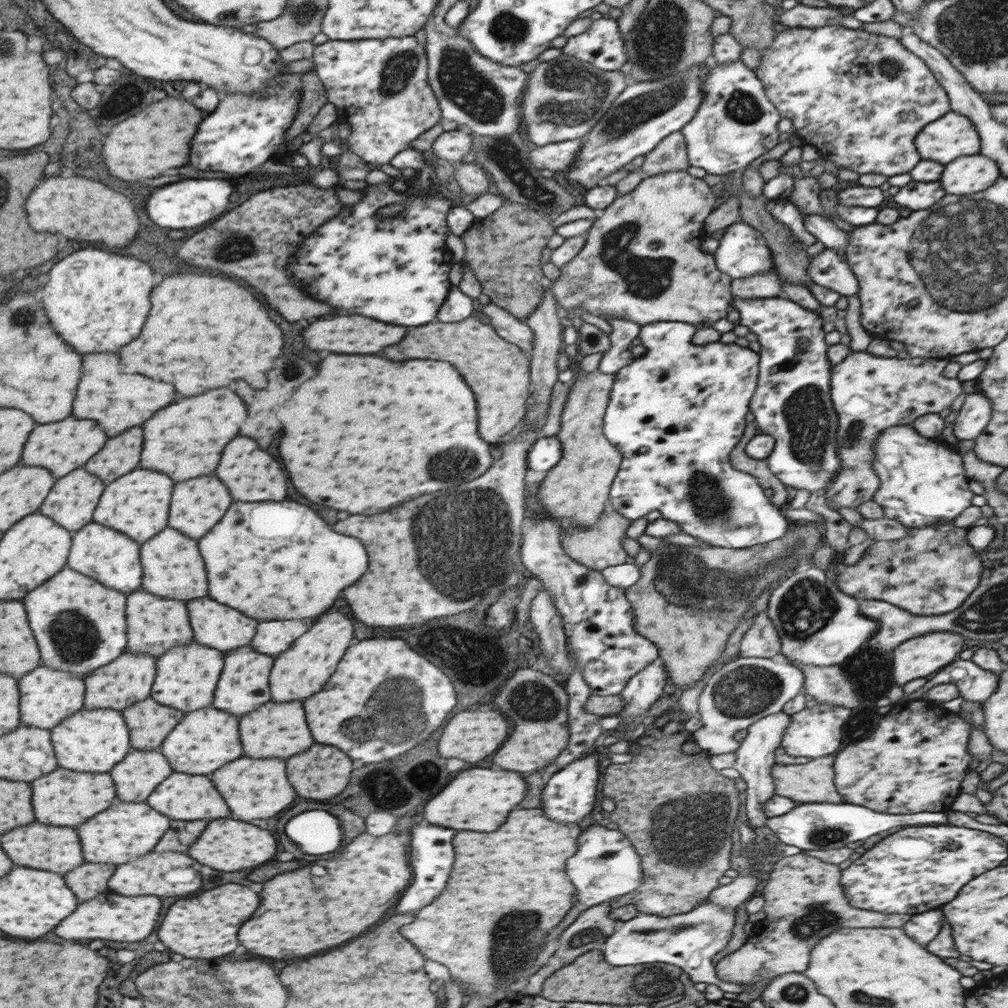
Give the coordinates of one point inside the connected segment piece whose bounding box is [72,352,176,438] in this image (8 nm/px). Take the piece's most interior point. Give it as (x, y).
(118, 401)

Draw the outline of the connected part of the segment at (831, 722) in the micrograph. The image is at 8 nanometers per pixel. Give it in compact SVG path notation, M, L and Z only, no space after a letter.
M819 702L812 708L806 707L802 711L791 715L791 721L783 734L781 746L786 754L797 757L815 759L832 754L842 746L842 728L852 714L851 709L834 706L832 703Z

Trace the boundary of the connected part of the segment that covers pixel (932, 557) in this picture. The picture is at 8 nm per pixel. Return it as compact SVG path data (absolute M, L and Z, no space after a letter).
M946 522L946 524L932 524L932 526L920 527L910 529L910 536L906 536L901 539L896 539L893 541L875 541L863 554L863 557L858 561L857 564L854 565L846 565L843 562L843 556L841 561L834 562L835 553L834 548L830 547L828 544L823 544L819 546L819 548L813 553L813 559L815 562L815 566L821 568L822 570L826 570L829 566L834 566L835 570L835 583L836 586L844 593L848 594L848 596L852 596L857 600L879 600L884 602L889 602L890 604L899 606L900 608L907 610L910 614L915 614L916 616L938 616L938 614L946 614L948 612L952 612L956 610L959 606L962 606L966 599L972 594L981 581L982 576L982 561L983 559L979 555L979 552L976 551L971 544L968 542L966 532L967 528L956 528L954 523Z

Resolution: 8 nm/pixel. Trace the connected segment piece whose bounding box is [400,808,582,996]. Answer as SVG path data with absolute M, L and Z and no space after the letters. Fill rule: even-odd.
M534 808L528 810L514 810L506 824L500 826L500 830L496 832L490 832L490 834L476 834L476 832L470 832L470 830L464 830L464 832L458 832L454 836L454 850L456 850L456 864L454 864L454 870L450 874L450 880L444 888L444 892L428 906L424 906L416 920L408 926L402 926L400 928L400 934L404 934L404 938L408 938L426 958L430 960L436 960L440 964L444 964L448 968L451 979L457 980L461 984L468 984L468 988L464 988L465 995L479 994L480 996L490 996L493 992L497 991L497 988L512 988L514 981L520 978L522 969L529 967L542 952L543 944L545 943L546 932L552 931L554 926L558 925L559 922L564 920L564 916L572 909L572 898L576 896L576 890L574 886L570 884L568 876L566 876L566 860L572 858L577 851L577 838L581 833L579 825L560 826L558 822L552 822L544 816L544 812L541 809Z

